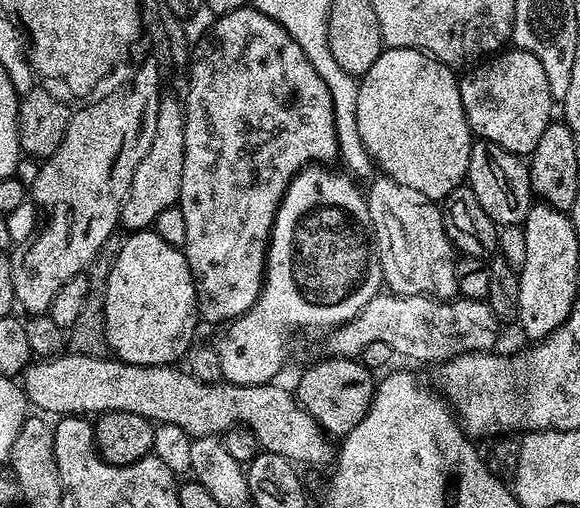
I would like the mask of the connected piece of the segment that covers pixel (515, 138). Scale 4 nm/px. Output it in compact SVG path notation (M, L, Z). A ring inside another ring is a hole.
M506 49L471 66L461 76L458 88L471 132L477 138L492 141L500 145L500 149L508 149L514 155L529 156L552 121L548 77L544 77L540 61L536 61L536 57L527 51Z

